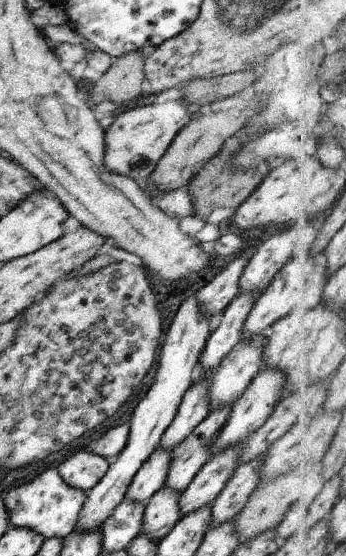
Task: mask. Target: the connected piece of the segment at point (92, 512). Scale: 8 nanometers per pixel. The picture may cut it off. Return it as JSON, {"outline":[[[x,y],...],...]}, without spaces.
{"outline":[[[195,294],[181,303],[165,331],[163,343],[159,347],[159,362],[155,371],[155,382],[149,387],[145,396],[137,403],[128,422],[128,436],[119,452],[117,460],[111,464],[98,482],[85,493],[86,499],[79,510],[76,521],[76,530],[89,531],[99,529],[106,517],[111,515],[113,508],[124,498],[129,482],[138,467],[147,459],[147,456],[156,448],[166,427],[173,421],[182,395],[191,385],[196,374],[194,367],[199,363],[202,350],[209,332],[209,316],[200,312]]]}

